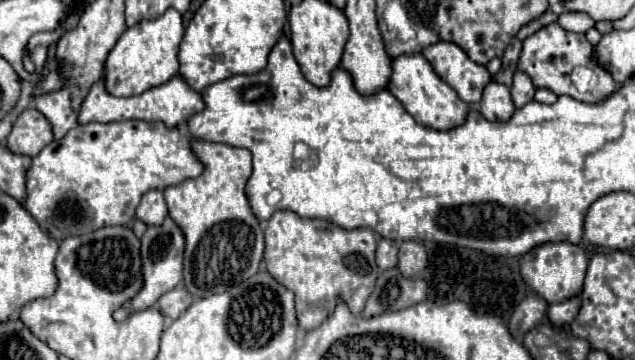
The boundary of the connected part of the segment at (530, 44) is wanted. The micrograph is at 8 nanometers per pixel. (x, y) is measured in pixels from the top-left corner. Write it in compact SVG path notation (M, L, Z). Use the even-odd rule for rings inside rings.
M550 23L524 41L516 71L526 73L536 87L550 89L556 95L568 95L568 97L574 97L576 101L598 103L598 101L602 101L602 97L610 97L610 93L614 93L614 89L618 89L618 83L610 77L610 73L606 73L606 69L602 69L600 65L594 65L594 57L590 57L590 53L594 53L594 45L588 43L584 33L570 33L570 31L562 29L558 23ZM576 65L590 65L590 69L598 75L596 89L592 89L588 93L580 93L570 83L570 71Z

